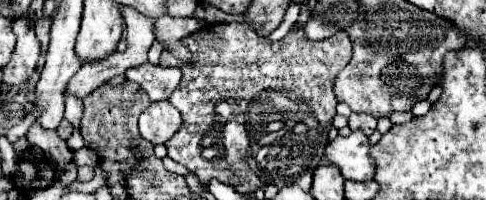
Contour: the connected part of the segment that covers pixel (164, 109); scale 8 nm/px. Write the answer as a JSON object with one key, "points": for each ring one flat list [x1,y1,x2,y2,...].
{"points":[[152,102,142,114,140,114,140,136,146,138,152,144,166,144,176,130,182,126,180,112,168,102]]}

